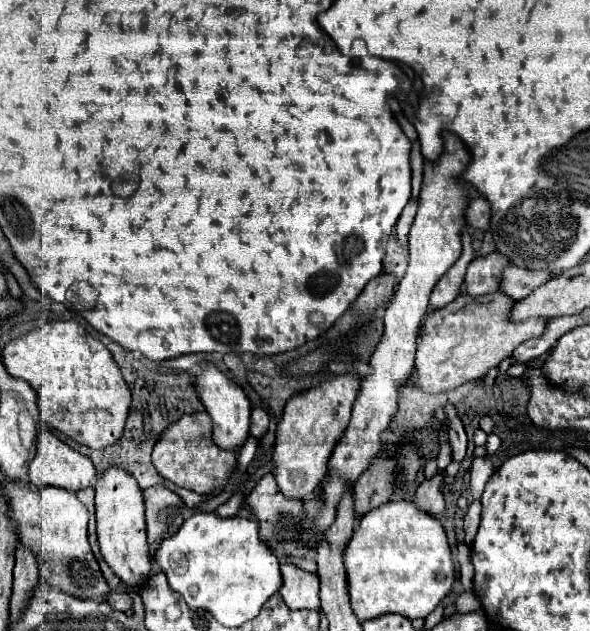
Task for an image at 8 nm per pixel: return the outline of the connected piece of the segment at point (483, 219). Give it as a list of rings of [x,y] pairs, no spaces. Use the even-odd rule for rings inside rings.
[[[483,196],[471,198],[467,208],[467,220],[473,228],[481,228],[481,230],[491,228],[491,206]]]

